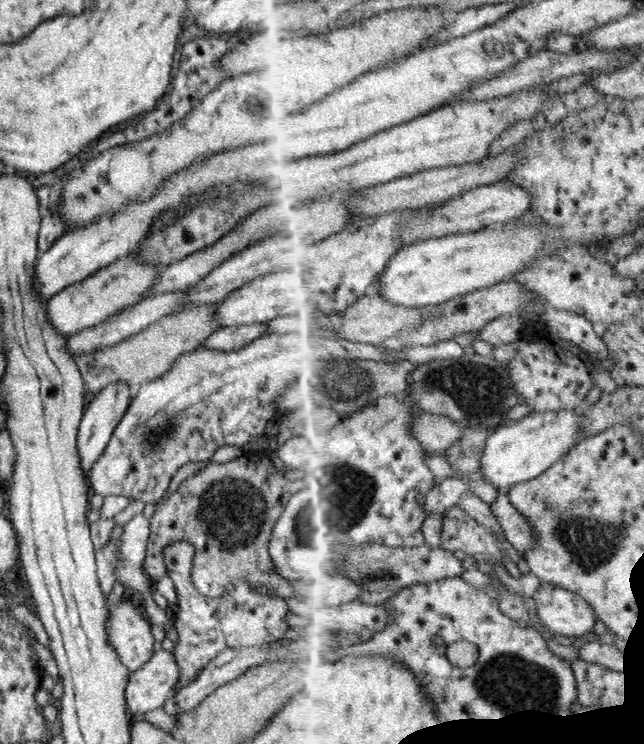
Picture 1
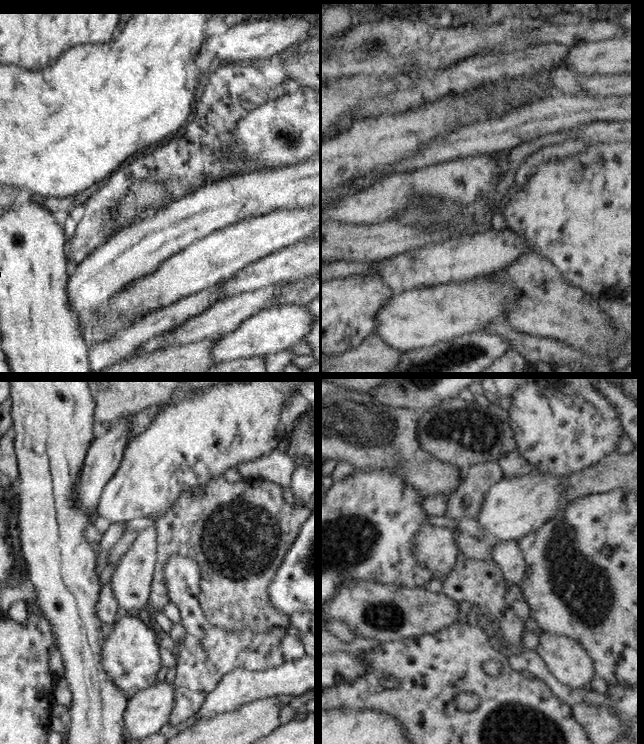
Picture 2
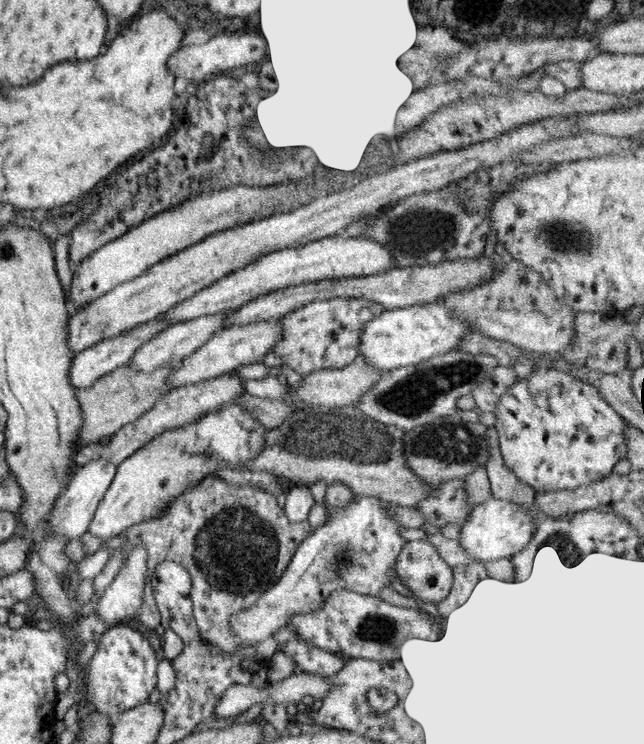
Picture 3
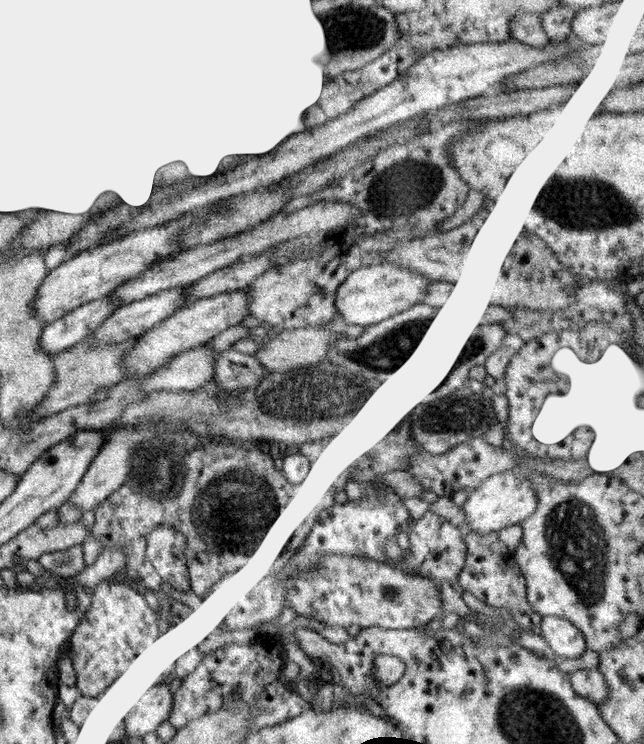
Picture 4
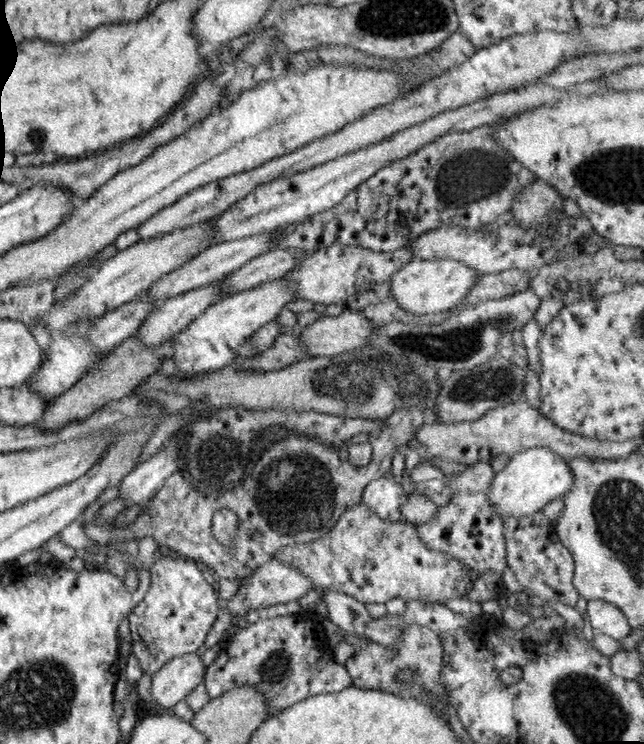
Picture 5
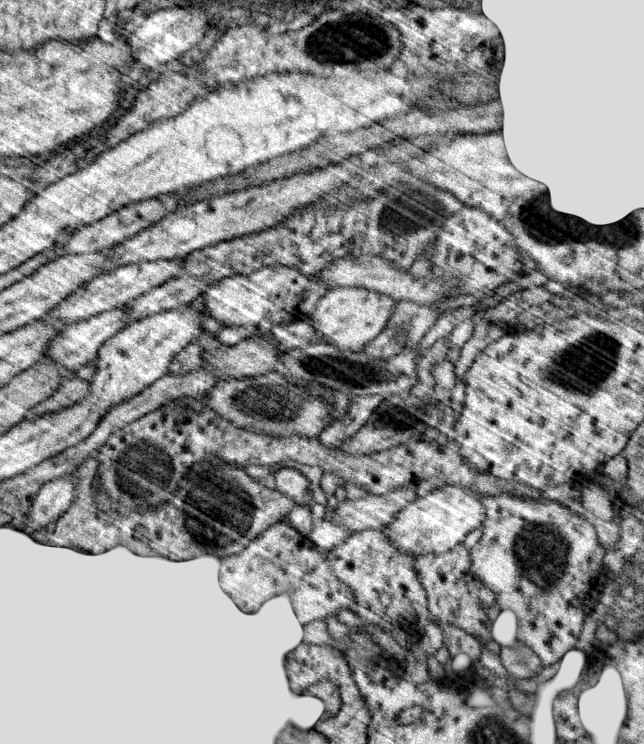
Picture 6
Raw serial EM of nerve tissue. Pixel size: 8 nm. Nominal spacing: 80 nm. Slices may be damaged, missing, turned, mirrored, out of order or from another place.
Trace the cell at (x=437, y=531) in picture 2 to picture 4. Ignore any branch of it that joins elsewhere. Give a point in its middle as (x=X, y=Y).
(x=438, y=552)

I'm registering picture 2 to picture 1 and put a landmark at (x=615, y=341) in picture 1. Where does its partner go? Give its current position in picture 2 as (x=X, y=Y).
(x=631, y=393)

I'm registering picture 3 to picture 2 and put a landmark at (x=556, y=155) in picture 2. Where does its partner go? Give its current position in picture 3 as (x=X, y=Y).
(x=555, y=173)

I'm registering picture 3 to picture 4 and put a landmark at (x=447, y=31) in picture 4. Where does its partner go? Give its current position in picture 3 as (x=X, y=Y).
(x=463, y=76)

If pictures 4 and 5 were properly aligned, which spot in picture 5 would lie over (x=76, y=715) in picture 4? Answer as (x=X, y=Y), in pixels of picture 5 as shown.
(x=135, y=696)

